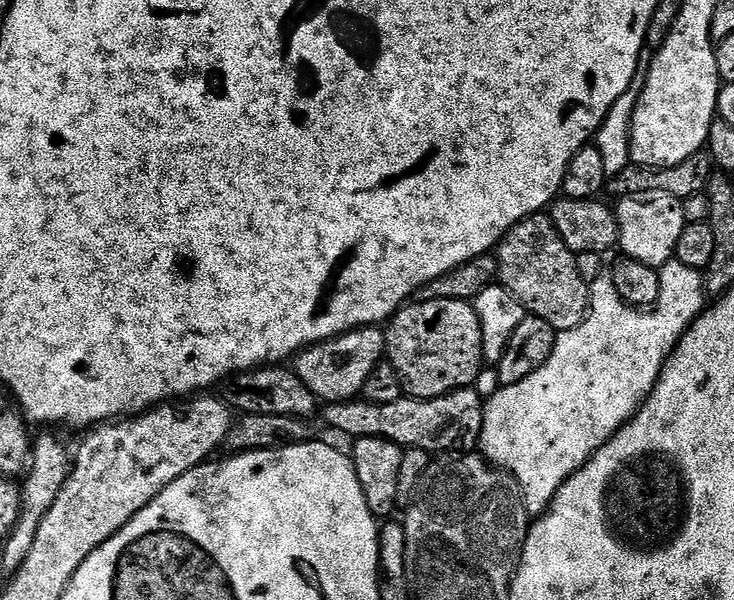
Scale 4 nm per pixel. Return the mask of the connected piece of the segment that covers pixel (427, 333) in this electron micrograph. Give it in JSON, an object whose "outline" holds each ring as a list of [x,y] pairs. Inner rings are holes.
{"outline":[[[424,298],[421,301],[421,304],[412,302],[401,308],[386,324],[386,360],[387,363],[394,366],[394,370],[398,370],[398,378],[402,378],[402,386],[405,393],[417,400],[429,400],[430,398],[438,398],[442,394],[453,392],[459,388],[473,387],[477,383],[475,380],[480,376],[480,368],[483,369],[485,367],[484,355],[482,354],[482,326],[478,322],[478,314],[475,307],[467,300],[429,300]]]}

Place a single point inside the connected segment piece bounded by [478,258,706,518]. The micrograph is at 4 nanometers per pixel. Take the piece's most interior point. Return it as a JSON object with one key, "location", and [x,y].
{"location":[542,430]}

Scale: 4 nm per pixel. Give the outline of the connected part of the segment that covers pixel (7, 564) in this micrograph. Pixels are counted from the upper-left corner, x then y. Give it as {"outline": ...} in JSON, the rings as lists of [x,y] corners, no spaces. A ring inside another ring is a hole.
{"outline":[[[56,436],[35,437],[30,448],[30,459],[26,464],[26,471],[23,473],[22,487],[20,488],[20,517],[18,522],[8,533],[4,544],[4,568],[5,573],[17,572],[30,554],[30,546],[34,546],[34,537],[38,534],[38,526],[42,526],[42,518],[46,518],[46,510],[54,506],[54,498],[62,490],[70,471],[70,452],[64,449],[64,444]]]}

